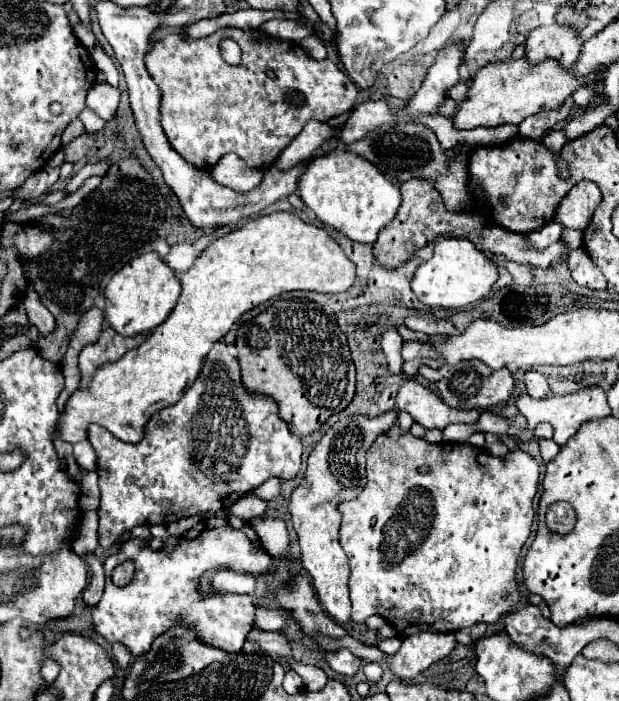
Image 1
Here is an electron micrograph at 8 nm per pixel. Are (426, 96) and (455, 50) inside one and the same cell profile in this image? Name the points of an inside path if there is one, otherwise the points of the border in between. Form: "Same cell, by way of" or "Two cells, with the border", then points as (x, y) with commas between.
Same cell, by way of (426, 91)

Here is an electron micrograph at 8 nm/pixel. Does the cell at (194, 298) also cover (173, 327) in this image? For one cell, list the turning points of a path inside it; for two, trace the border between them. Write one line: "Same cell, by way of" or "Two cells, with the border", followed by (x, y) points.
Same cell, by way of (194, 315)

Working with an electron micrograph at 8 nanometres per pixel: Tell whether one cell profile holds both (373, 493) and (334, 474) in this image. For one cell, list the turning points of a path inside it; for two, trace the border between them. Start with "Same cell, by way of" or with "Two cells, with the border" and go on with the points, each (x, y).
Two cells, with the border (339, 537), (342, 519), (339, 505), (356, 499), (366, 487), (365, 455), (379, 435)

